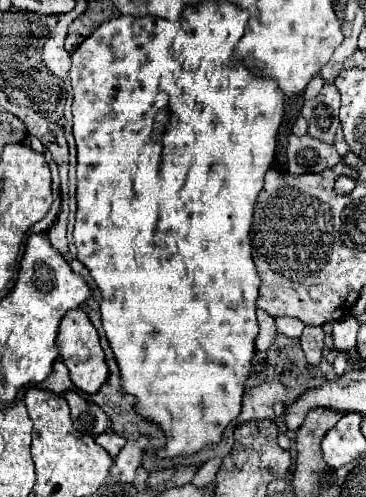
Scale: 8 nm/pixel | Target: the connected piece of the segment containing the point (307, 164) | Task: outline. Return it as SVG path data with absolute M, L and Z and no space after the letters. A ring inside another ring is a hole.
M289 136L287 146L287 172L305 174L305 172L323 172L341 162L335 146L313 140L307 136Z

